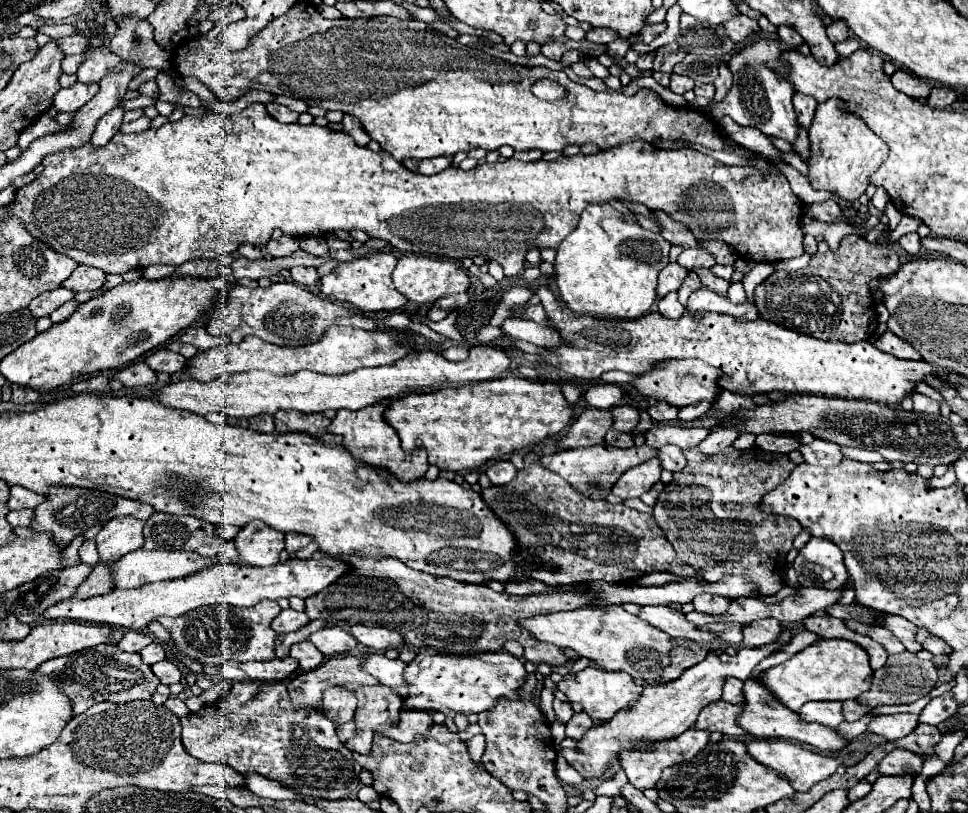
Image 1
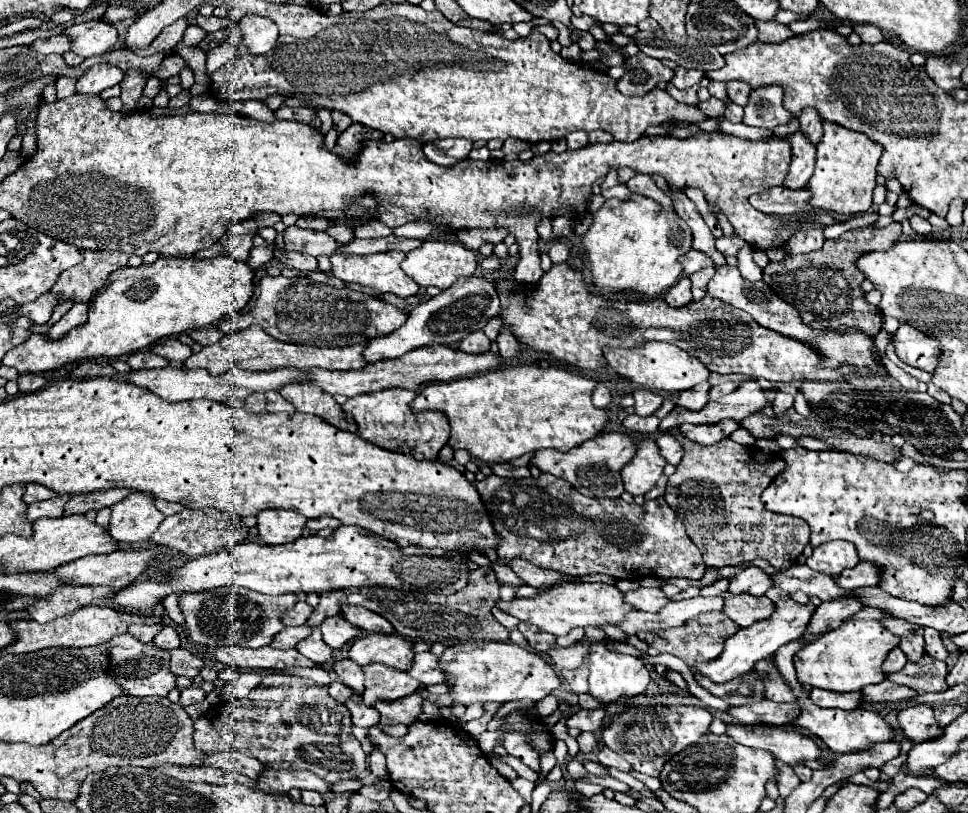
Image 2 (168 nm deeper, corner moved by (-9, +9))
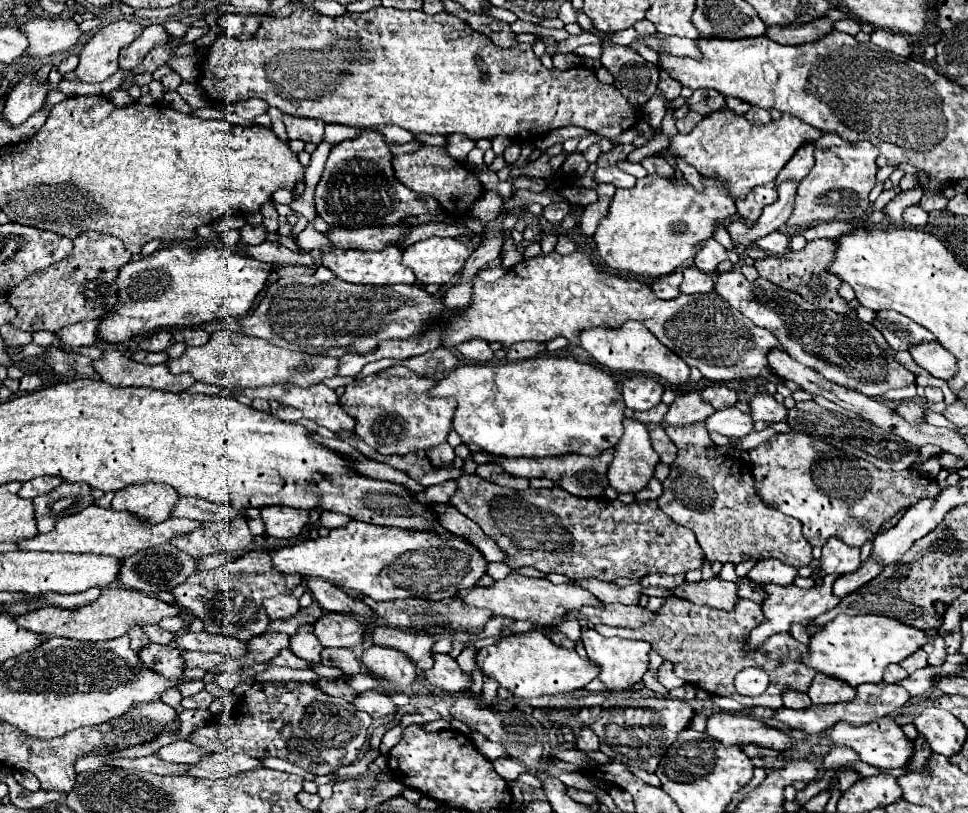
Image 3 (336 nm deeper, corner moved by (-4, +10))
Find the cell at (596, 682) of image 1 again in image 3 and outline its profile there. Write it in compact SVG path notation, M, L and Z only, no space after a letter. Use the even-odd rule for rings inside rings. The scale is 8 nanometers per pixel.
M588 628L582 632L582 642L588 652L588 658L594 660L596 664L602 666L600 670L600 680L606 684L608 690L612 688L626 688L630 684L636 684L646 672L648 672L648 652L652 646L644 640L624 640L624 638L606 638L598 634L594 628Z

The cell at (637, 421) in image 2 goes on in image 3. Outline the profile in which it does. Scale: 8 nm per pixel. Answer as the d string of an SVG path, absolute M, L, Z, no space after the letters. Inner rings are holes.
M660 402L656 408L652 410L646 410L646 412L636 412L634 418L640 420L642 424L648 424L648 426L656 426L656 424L662 424L664 422L664 416L668 412L668 406L664 402Z

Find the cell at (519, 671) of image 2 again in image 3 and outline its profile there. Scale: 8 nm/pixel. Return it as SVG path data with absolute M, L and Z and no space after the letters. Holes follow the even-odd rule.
M538 630L512 634L498 640L492 646L480 648L476 662L482 666L484 674L496 678L500 686L508 688L522 702L528 702L530 698L544 696L544 694L582 690L588 682L592 682L600 674L598 664L580 658L576 650L566 650L562 646L556 646L548 636L544 636Z

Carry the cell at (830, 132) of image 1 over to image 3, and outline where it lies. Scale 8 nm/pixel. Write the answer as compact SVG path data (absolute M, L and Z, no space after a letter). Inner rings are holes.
M822 134L814 150L816 164L810 174L798 184L792 216L786 226L808 226L812 222L842 220L858 224L870 210L868 194L876 186L878 148L870 142L846 142L838 134Z

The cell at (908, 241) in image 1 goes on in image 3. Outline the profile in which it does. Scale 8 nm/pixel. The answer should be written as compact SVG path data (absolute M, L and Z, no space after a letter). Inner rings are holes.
M908 206L904 210L904 220L910 224L910 226L926 226L928 222L928 212L922 210L920 206Z

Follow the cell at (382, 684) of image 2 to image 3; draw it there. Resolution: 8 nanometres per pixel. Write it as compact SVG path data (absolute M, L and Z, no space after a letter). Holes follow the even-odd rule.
M370 646L362 654L362 664L366 670L372 670L374 676L382 678L392 692L412 684L418 676L416 664L412 664L408 656L396 652L396 648Z

